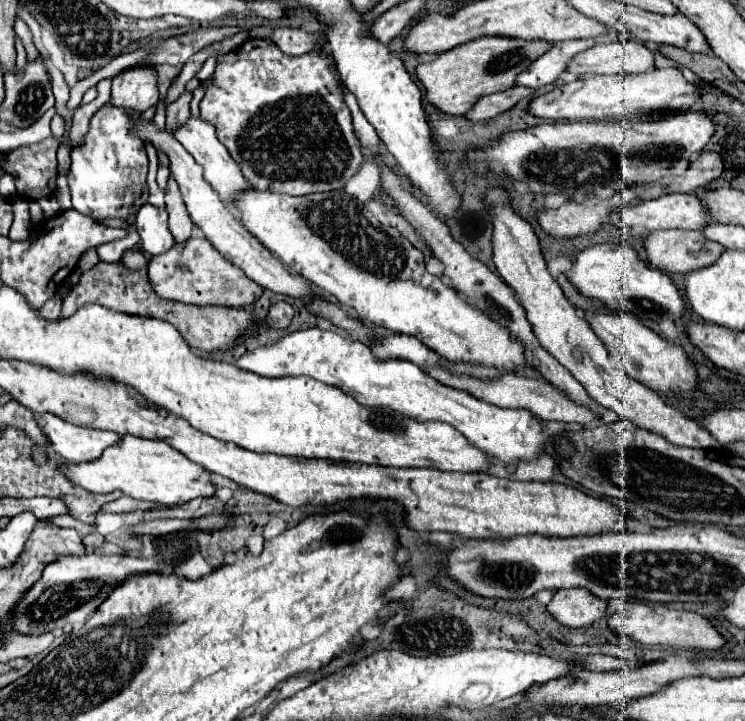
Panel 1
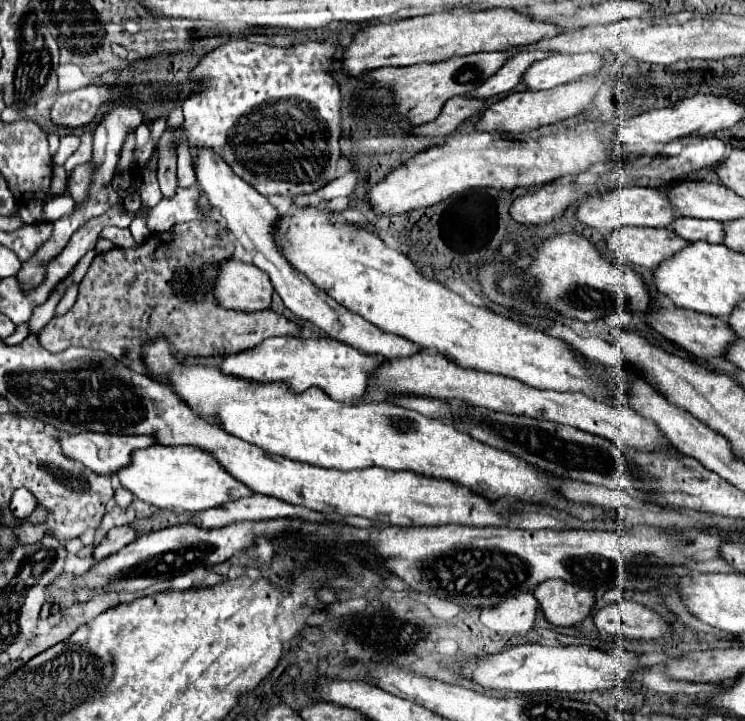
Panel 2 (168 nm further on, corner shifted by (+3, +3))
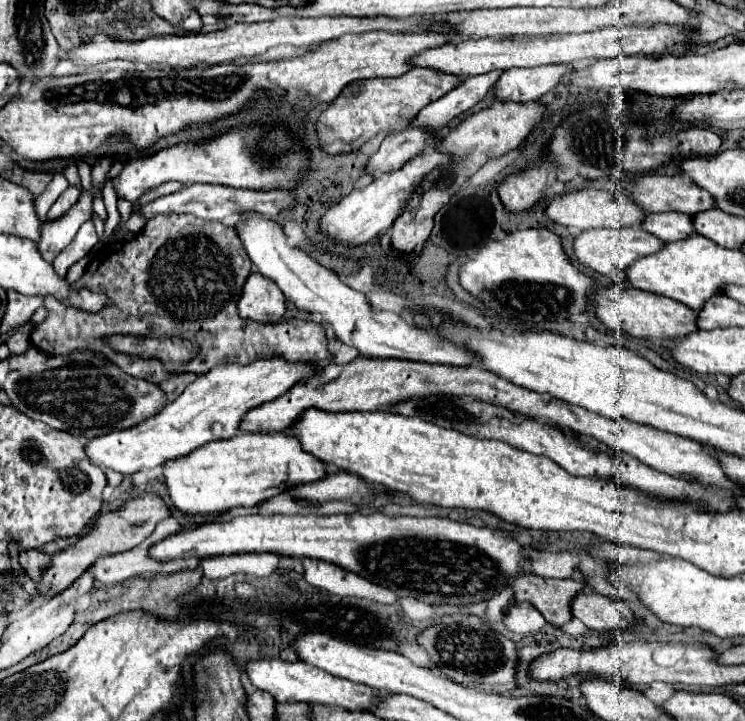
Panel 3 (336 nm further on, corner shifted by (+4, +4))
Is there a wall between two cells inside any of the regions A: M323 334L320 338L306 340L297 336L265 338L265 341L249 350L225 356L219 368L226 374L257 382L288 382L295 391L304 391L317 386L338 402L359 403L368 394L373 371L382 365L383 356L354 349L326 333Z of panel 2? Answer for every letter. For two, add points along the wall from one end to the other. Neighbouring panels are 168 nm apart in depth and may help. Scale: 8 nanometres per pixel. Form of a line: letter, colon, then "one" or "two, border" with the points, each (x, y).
A: one

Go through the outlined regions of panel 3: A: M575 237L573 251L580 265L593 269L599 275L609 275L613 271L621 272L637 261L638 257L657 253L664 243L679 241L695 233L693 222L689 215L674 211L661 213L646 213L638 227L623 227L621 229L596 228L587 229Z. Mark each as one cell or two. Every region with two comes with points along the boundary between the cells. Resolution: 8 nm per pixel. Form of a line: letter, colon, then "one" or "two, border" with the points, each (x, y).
A: two, border (639, 226), (652, 234), (664, 242)

